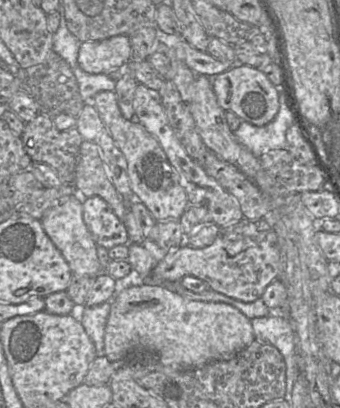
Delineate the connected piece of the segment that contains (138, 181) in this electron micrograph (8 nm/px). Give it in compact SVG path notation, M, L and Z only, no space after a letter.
M115 91L99 92L87 103L96 108L116 146L124 154L135 199L148 208L156 221L179 220L190 203L186 191L179 183L176 170L156 138L140 123L128 120L122 115Z

